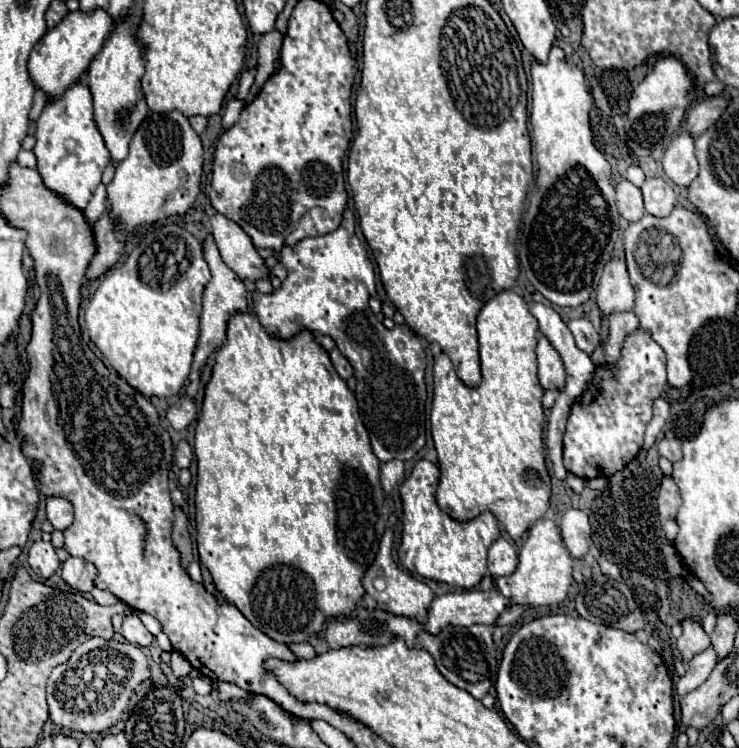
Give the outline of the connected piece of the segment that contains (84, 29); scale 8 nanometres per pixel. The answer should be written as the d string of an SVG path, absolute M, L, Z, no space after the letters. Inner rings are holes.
M81 9L77 11L69 11L51 31L47 31L37 45L33 47L33 53L29 57L29 73L33 83L43 89L49 97L59 97L63 95L63 91L75 83L89 67L91 59L99 53L99 49L103 47L111 27L113 27L113 19L107 11L103 9L95 9L91 13L85 13Z

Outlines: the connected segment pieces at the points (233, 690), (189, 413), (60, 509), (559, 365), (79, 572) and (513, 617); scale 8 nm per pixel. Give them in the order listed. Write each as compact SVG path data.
M217 682L217 693L218 697L222 701L229 702L233 699L250 699L250 692L245 691L235 684L227 682Z
M183 397L183 399L179 399L177 405L173 405L169 409L167 419L173 425L173 429L187 429L187 425L195 419L195 415L197 415L195 401L191 397Z
M47 497L47 519L55 529L65 531L73 523L73 505L63 497Z
M539 335L537 343L537 361L539 361L539 381L545 389L565 389L565 367L561 355L555 351L551 341Z
M69 557L61 567L61 577L79 593L91 593L97 569L79 557Z
M513 605L504 611L497 620L496 625L507 625L515 622L524 612L523 605Z

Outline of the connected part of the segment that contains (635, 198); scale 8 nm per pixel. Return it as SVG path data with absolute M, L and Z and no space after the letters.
M623 179L623 181L617 185L617 207L619 207L619 213L621 213L629 223L639 221L639 219L645 215L641 189L635 187L631 181Z

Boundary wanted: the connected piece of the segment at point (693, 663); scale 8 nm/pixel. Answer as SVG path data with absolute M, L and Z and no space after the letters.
M711 647L699 655L695 655L691 661L689 661L689 669L683 677L679 677L677 681L677 695L687 695L689 691L697 689L713 671L717 659L715 659L715 651L711 651Z

